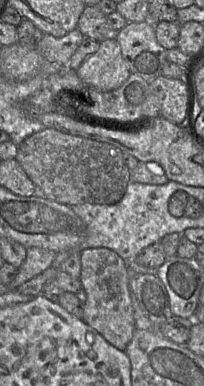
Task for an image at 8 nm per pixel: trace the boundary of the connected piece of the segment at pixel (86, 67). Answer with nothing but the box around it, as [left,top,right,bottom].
[76,36,131,92]

